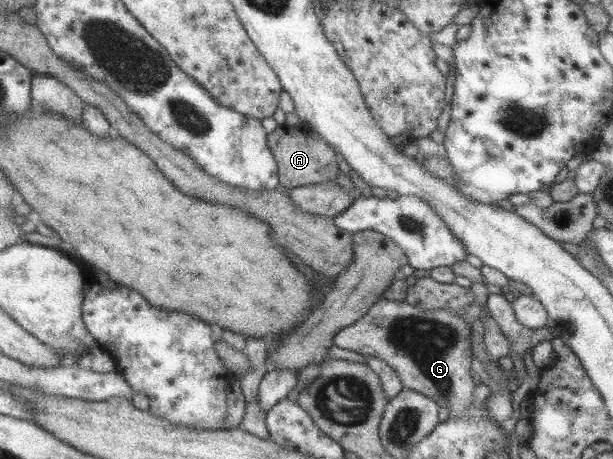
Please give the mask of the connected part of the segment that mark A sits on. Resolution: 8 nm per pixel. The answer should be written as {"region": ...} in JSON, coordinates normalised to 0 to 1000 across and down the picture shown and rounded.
{"region":[[[465,270],[462,275],[452,275],[444,290],[434,294],[434,314],[454,366],[454,403],[467,410],[480,410],[524,397],[548,397],[553,368],[540,318],[535,318],[533,309],[524,303],[517,290],[512,290],[498,270],[488,277],[473,277]]]}

